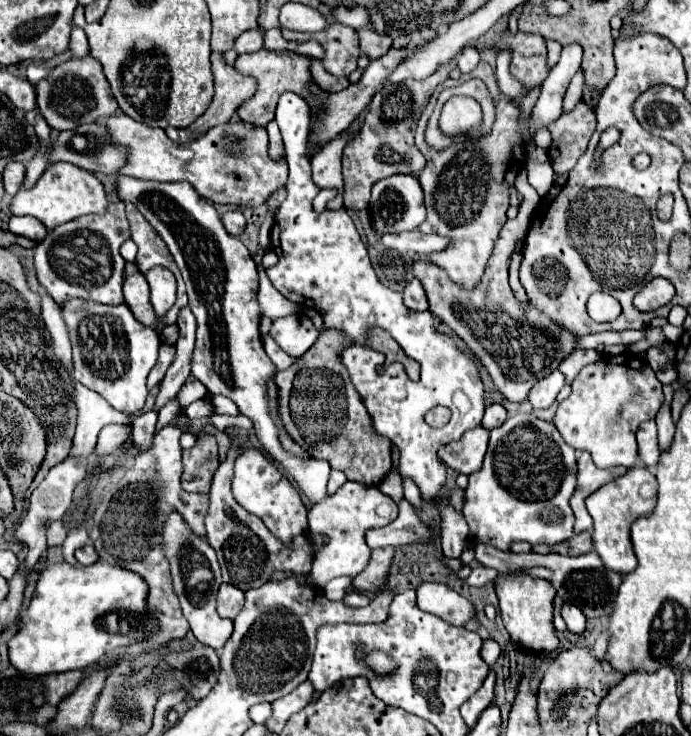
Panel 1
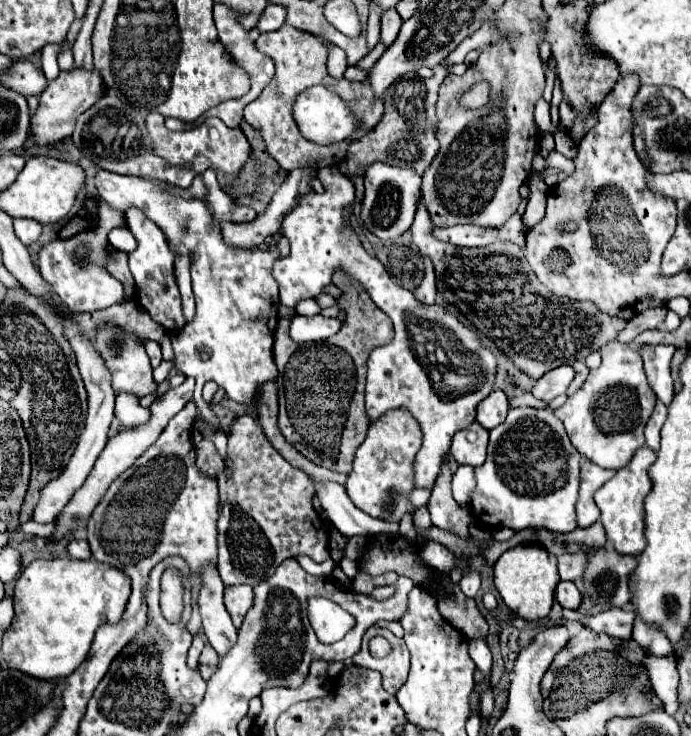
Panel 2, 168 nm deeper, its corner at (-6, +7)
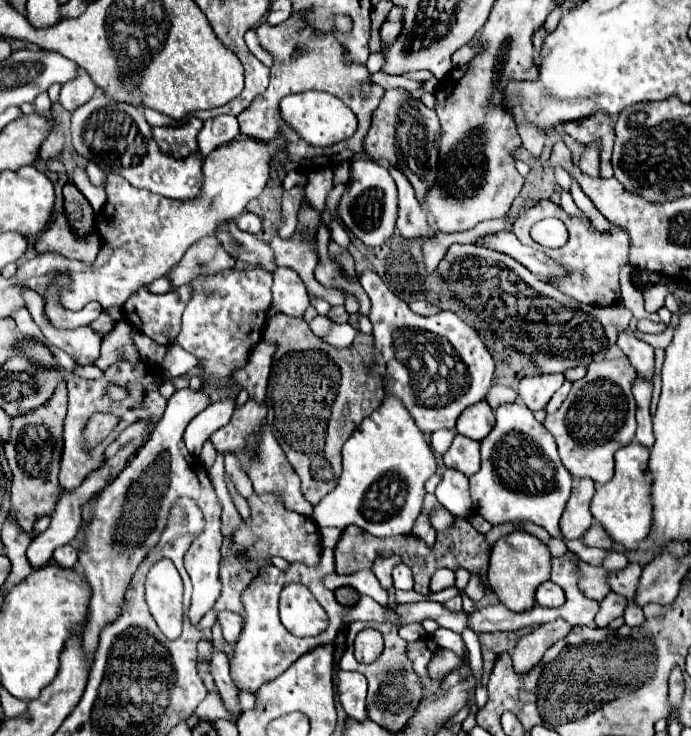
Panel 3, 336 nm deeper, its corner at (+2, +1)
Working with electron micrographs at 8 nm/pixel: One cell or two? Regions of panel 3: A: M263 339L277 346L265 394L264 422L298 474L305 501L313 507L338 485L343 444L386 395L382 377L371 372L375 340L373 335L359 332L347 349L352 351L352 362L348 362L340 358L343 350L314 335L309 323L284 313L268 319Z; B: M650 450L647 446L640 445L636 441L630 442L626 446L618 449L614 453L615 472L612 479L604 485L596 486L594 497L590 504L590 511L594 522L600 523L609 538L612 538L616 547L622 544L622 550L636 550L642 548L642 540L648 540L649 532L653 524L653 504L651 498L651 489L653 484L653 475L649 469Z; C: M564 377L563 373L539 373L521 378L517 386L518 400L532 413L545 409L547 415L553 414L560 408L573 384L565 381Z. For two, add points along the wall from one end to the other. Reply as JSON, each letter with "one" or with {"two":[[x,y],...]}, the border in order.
{"A":"one","B":"one","C":{"two":[[565,381],[549,398],[545,408]]}}

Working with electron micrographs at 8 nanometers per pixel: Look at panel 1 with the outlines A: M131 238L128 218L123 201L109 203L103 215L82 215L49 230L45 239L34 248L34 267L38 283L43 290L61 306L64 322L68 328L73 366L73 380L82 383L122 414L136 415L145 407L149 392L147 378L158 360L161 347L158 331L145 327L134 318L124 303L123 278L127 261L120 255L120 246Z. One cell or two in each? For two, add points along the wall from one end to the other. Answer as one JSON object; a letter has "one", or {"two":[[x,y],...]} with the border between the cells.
{"A":{"two":[[123,303],[108,305],[77,297],[71,298],[61,306]]}}

